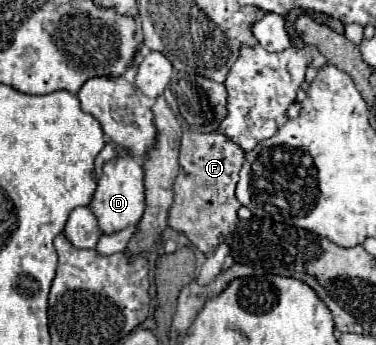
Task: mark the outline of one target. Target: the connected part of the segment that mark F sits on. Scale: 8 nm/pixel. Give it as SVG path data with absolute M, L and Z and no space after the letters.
M184 131L182 135L182 147L180 147L180 173L174 181L174 203L168 215L168 225L178 231L184 233L190 243L202 253L208 255L216 249L216 245L220 245L222 237L226 237L232 229L236 229L238 225L238 209L240 203L234 195L236 183L238 183L238 171L244 163L244 153L242 149L232 143L228 137L220 135L220 133L192 133L192 131Z

